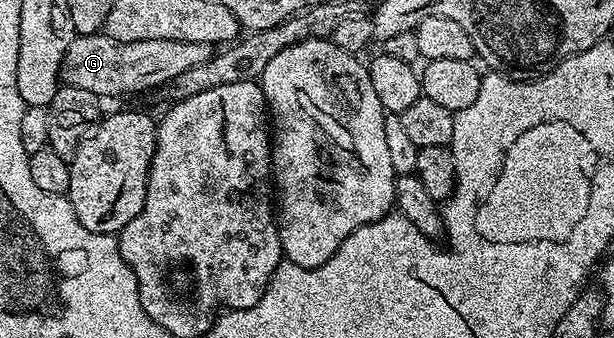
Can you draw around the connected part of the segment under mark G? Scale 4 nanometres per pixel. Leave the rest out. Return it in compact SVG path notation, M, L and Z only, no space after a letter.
M100 33L98 35L76 35L75 40L69 45L69 49L65 49L65 57L63 58L63 64L59 70L59 78L66 86L76 87L77 89L89 89L89 93L100 97L106 97L106 95L123 95L126 91L145 91L149 87L162 88L164 85L171 82L173 77L177 77L177 73L185 73L185 69L193 69L193 65L201 65L205 61L209 61L213 54L212 44L198 43L197 41L117 41L116 39L110 39L107 34Z

